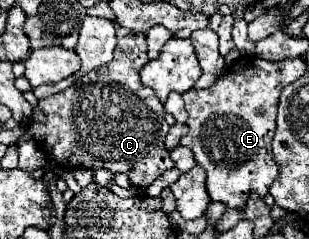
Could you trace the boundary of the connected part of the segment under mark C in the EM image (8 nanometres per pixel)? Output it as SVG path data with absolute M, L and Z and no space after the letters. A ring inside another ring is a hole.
M118 28L116 36L118 46L114 50L112 62L80 76L70 88L40 100L38 108L44 112L44 122L38 122L34 120L34 116L30 116L26 130L18 138L16 146L22 142L34 142L44 152L46 160L60 170L88 168L94 172L98 168L104 168L114 174L124 172L128 174L132 186L148 188L164 170L174 166L174 162L170 160L170 152L164 146L164 136L170 126L164 120L164 104L154 96L154 90L142 86L140 82L140 70L148 62L146 36L128 28Z

